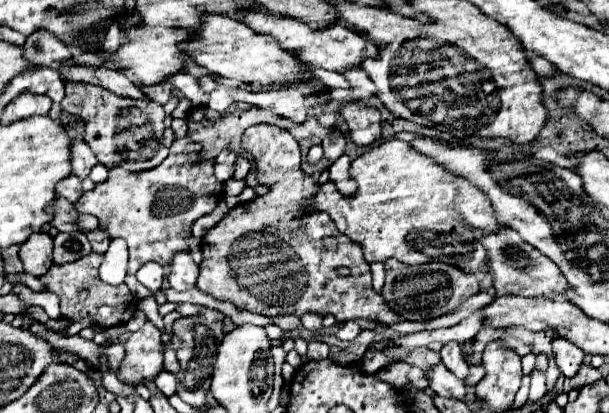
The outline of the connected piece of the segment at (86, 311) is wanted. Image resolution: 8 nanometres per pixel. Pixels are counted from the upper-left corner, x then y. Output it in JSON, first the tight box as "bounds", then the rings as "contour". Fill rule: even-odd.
{"bounds":[41,252,135,328],"contour":[[[91,252],[73,264],[61,264],[61,266],[53,264],[47,270],[47,274],[41,278],[41,282],[47,284],[49,292],[55,292],[61,298],[61,316],[63,318],[67,318],[71,322],[77,322],[83,318],[93,318],[99,326],[111,328],[111,326],[125,324],[133,316],[135,296],[131,294],[131,290],[125,284],[121,284],[121,286],[105,284],[99,278],[101,262],[103,262],[103,254]]]}

